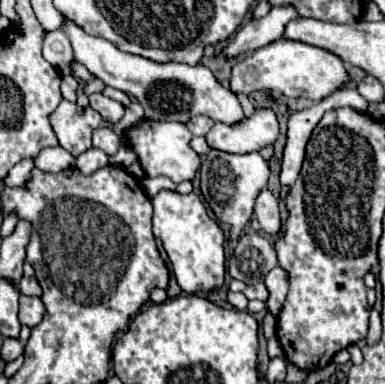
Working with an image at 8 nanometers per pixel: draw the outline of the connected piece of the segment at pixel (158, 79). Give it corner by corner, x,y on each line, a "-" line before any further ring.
65,20
63,30
71,40
75,60
81,62
95,78
101,78
107,86
133,96
143,106
147,120
183,122
193,116
209,116
215,122
237,124
245,118
237,96
231,90
223,88
213,72
203,64
189,66
183,62
153,62
135,54
127,54
105,38
85,34
77,24
69,20

